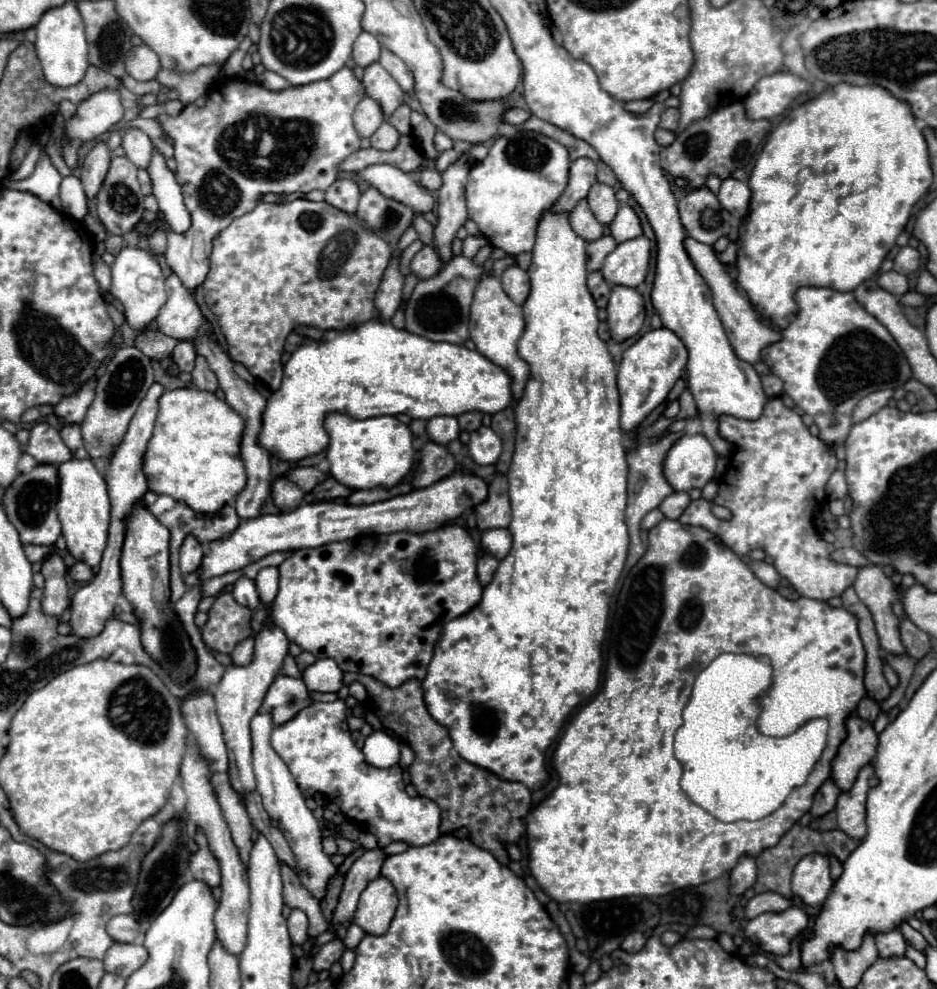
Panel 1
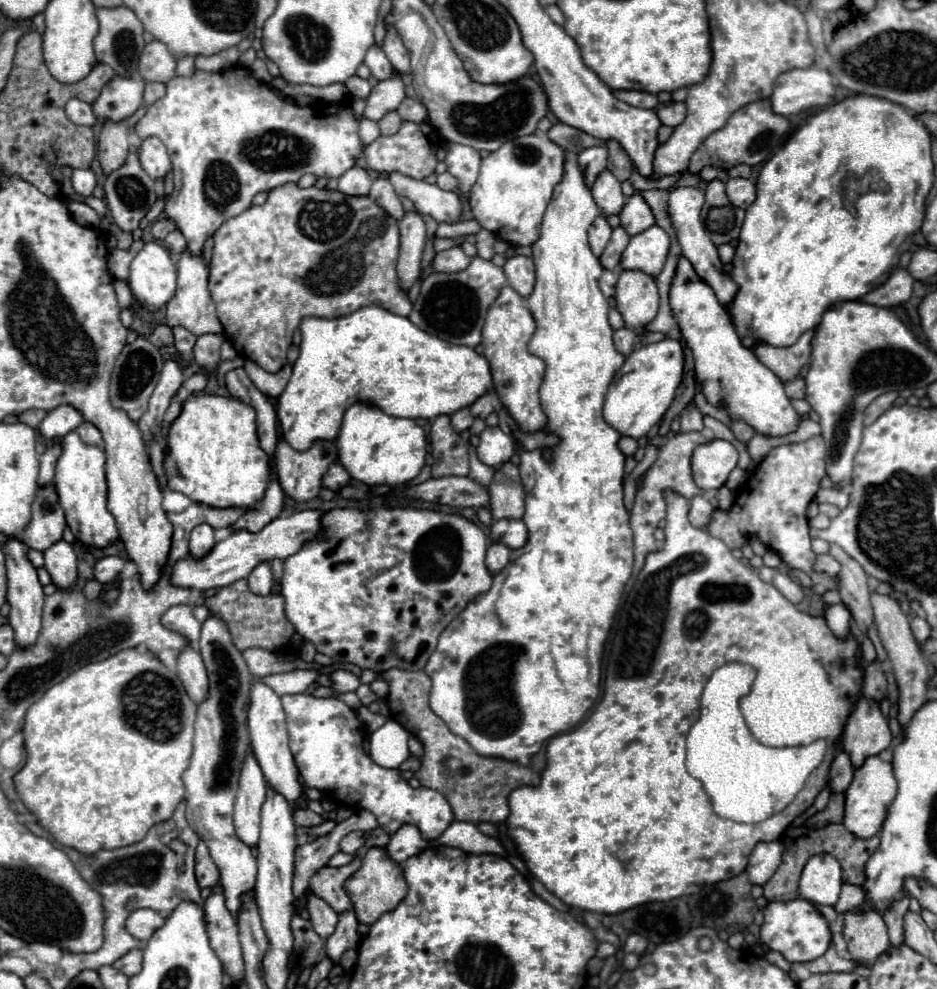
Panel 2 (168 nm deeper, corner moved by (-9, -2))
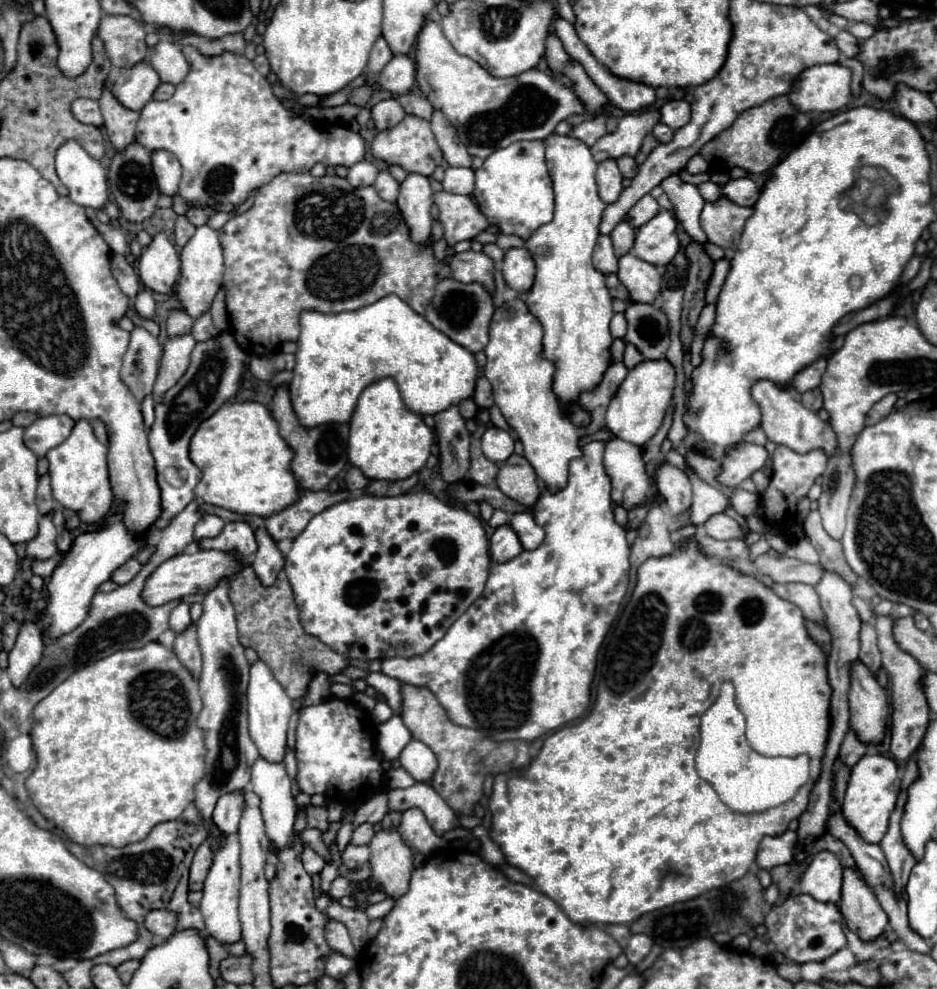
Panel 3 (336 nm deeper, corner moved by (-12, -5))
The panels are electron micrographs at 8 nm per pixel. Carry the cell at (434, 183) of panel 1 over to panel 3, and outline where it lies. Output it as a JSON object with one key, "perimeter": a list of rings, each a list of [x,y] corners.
{"perimeter":[[[447,168],[443,178],[443,190],[451,194],[471,194],[475,188],[473,168]]]}

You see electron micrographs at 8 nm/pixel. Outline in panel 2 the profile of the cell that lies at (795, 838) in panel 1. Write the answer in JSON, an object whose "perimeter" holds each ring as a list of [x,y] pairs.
{"perimeter":[[[828,825],[824,829],[812,831],[812,835],[808,835],[806,831],[794,833],[794,835],[788,833],[786,837],[782,837],[782,843],[784,843],[782,863],[776,869],[776,873],[770,877],[770,881],[764,885],[764,897],[768,901],[792,901],[792,899],[796,899],[798,897],[798,879],[800,879],[802,867],[808,863],[808,859],[812,855],[820,855],[820,853],[834,855],[844,869],[844,881],[852,883],[852,885],[860,885],[864,881],[864,865],[866,865],[868,857],[876,851],[880,839],[878,839],[878,835],[870,837],[870,839],[860,839],[860,837],[852,835],[844,825]]]}

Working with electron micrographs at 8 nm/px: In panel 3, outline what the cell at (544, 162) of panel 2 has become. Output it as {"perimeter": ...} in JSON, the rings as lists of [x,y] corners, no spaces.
{"perimeter":[[[519,140],[495,150],[483,166],[475,170],[475,178],[473,198],[489,222],[499,226],[501,234],[517,234],[527,240],[539,226],[553,220],[553,186],[541,140]]]}

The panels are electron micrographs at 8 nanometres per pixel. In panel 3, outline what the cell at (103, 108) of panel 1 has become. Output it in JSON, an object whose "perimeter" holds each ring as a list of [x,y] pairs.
{"perimeter":[[[149,60],[135,64],[135,68],[115,70],[111,80],[115,98],[131,110],[141,110],[153,98],[155,88],[161,84],[159,74],[155,72],[155,68],[151,68]]]}

